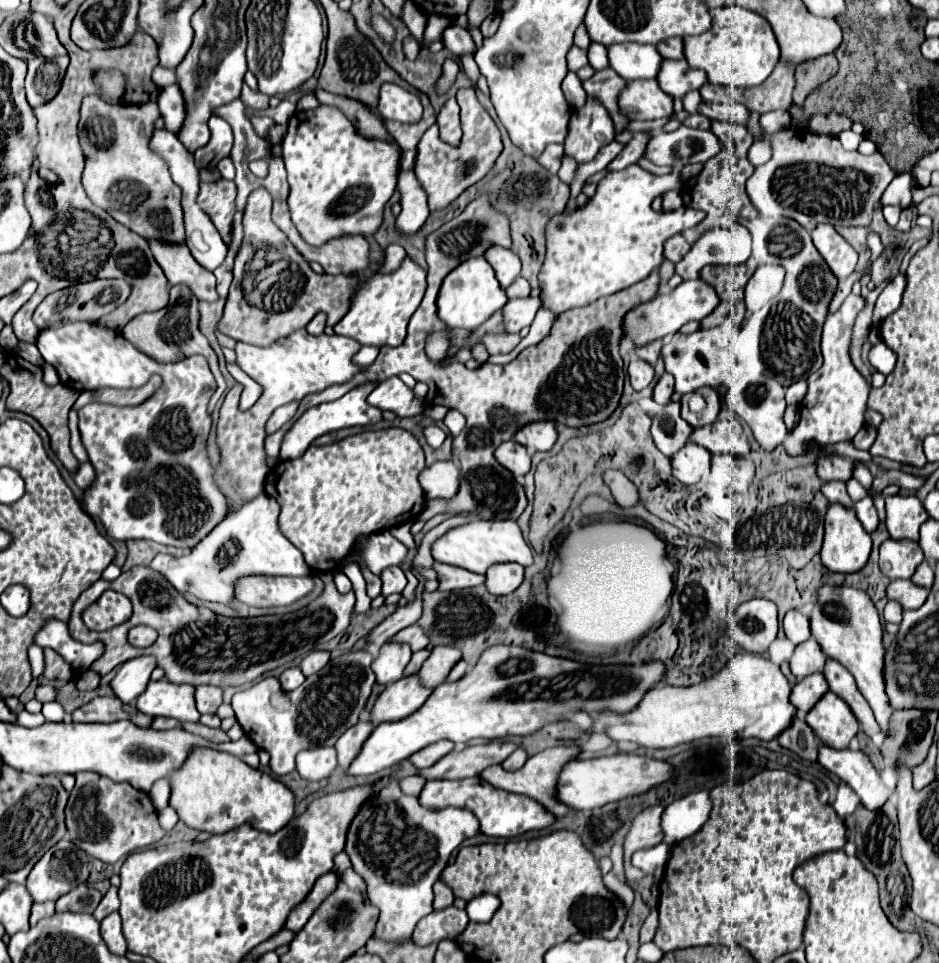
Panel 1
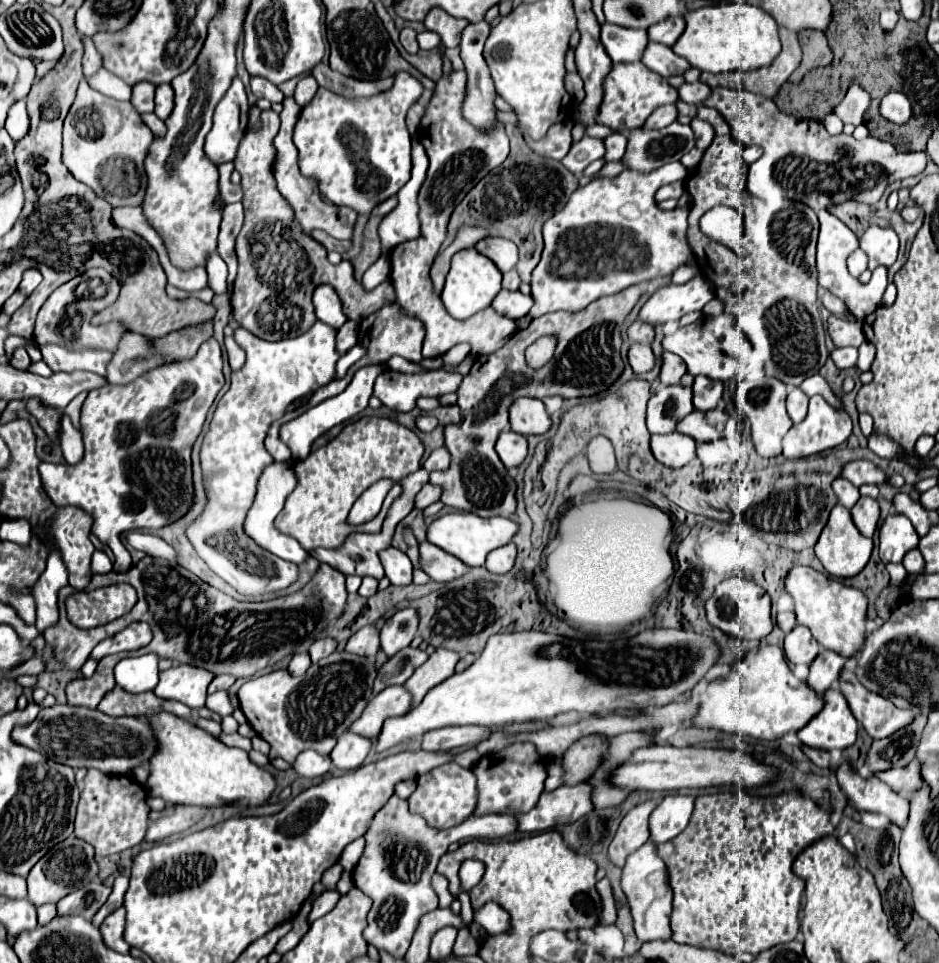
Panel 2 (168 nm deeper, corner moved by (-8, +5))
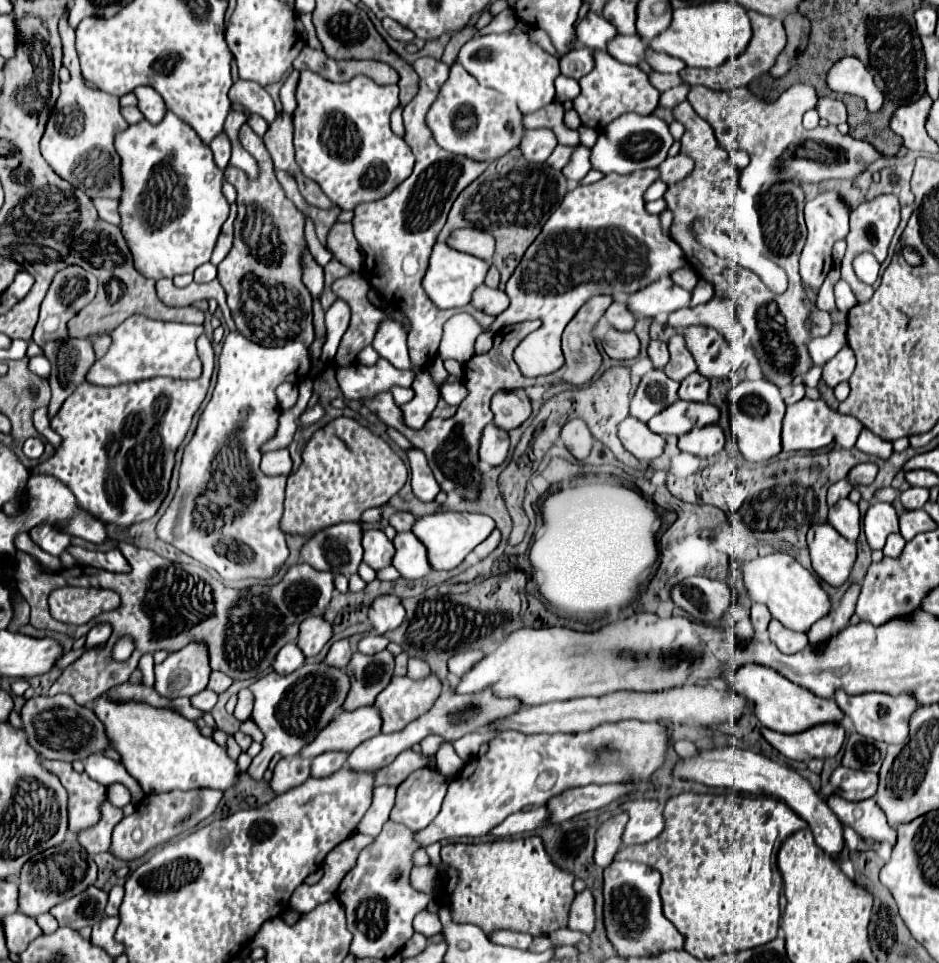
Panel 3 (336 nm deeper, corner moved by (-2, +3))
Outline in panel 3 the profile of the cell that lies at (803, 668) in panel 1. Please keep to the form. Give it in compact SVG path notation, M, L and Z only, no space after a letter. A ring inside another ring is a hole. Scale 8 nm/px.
M771 621L769 625L769 637L771 641L777 645L777 649L781 653L799 653L807 647L807 635L805 633L791 633L791 629L787 629L785 625L781 625L779 621Z

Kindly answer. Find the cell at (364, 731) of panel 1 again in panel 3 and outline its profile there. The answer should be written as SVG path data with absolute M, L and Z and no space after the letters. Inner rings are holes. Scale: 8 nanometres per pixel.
M343 751L321 753L319 757L313 759L311 777L327 777L327 775L333 775L335 771L339 771L339 769L345 765L347 755L349 755L349 753L343 753Z

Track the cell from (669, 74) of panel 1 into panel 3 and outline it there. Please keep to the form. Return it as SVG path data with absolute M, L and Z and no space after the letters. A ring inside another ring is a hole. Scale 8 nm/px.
M619 35L615 41L611 41L609 55L613 55L617 61L625 65L639 65L647 61L647 49L649 45L639 35Z

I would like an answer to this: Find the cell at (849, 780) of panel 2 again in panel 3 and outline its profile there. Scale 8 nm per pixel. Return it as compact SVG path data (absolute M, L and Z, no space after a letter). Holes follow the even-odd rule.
M831 793L829 795L829 799L827 799L827 805L831 807L831 811L839 817L839 821L843 823L843 825L851 825L863 839L873 839L873 841L891 841L891 843L895 843L895 837L897 837L897 831L895 831L895 827L891 827L889 823L887 823L887 817L885 817L885 813L883 813L883 809L877 805L877 801L875 799L865 799L865 801L847 801L847 799L843 799L841 795L837 795L837 793Z

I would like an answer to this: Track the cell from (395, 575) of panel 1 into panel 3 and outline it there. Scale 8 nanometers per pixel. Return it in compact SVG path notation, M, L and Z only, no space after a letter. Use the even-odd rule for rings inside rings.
M377 529L365 531L363 533L363 549L365 549L363 561L369 567L373 567L375 571L381 571L393 563L395 549L383 531L377 531Z

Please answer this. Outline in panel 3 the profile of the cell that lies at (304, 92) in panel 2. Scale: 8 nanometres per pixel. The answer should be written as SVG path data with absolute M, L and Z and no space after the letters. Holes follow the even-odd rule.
M293 71L283 89L281 89L281 103L283 103L283 111L285 113L293 113L295 111L295 105L297 105L297 99L295 99L295 89L297 89L297 83L299 83L299 71Z

